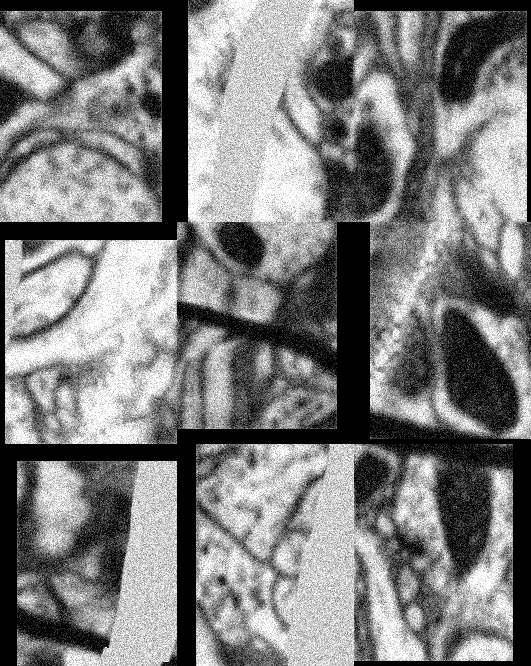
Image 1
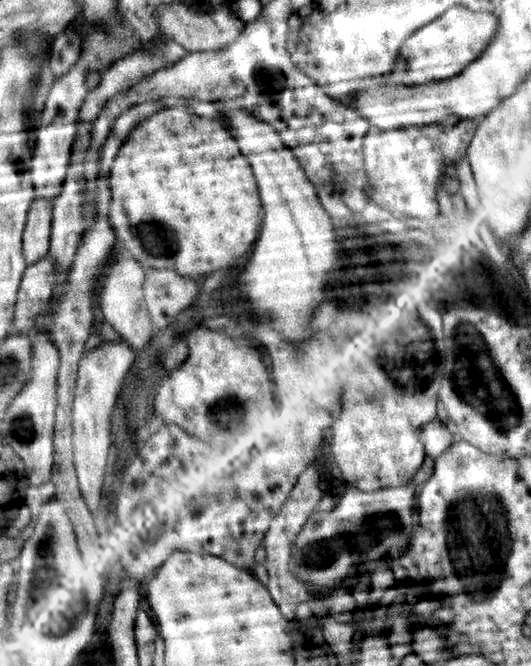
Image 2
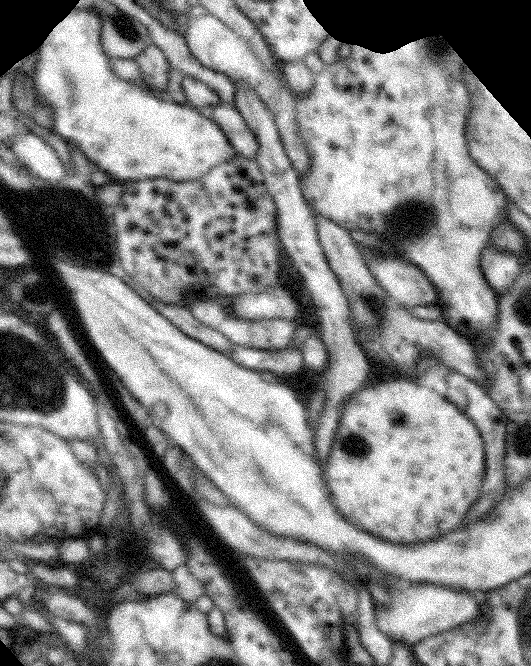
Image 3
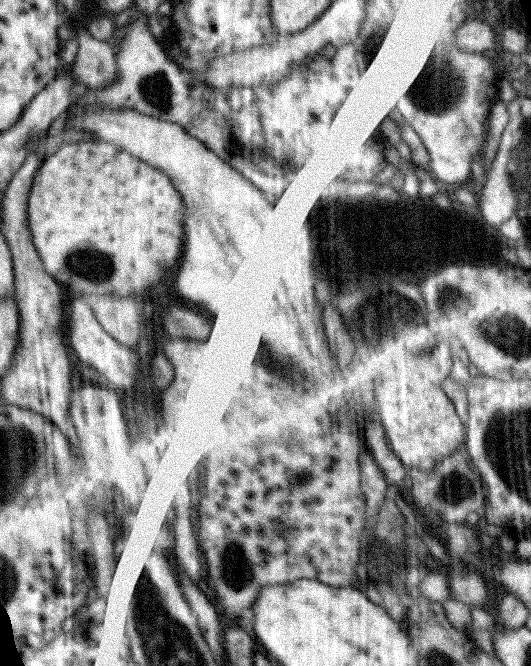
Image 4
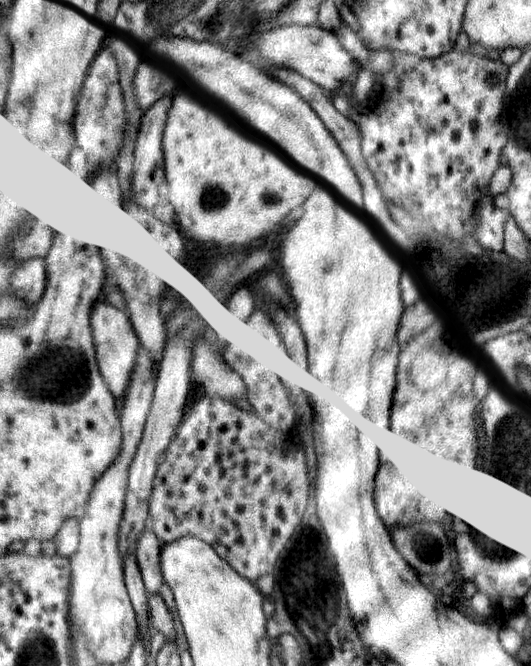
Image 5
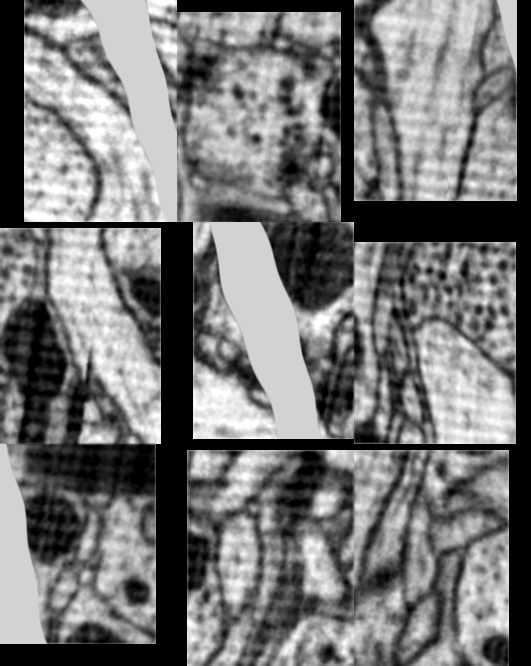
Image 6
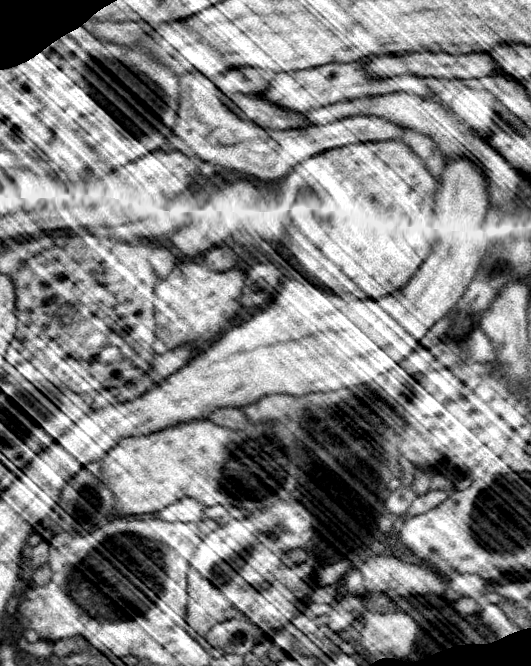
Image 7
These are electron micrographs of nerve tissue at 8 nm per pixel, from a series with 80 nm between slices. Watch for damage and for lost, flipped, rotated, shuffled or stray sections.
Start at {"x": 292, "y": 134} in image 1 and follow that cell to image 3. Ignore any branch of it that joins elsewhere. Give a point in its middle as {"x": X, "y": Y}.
{"x": 133, "y": 137}

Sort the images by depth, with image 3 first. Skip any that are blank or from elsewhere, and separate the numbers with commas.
3, 5, 6, 7, 4, 2, 1

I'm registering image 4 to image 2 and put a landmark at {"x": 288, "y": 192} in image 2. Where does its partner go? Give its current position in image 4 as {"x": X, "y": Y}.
{"x": 205, "y": 180}

